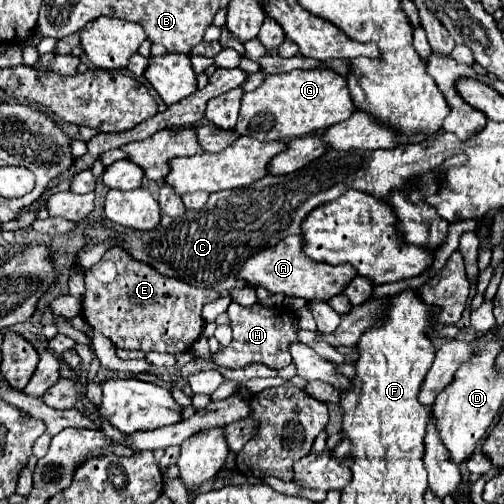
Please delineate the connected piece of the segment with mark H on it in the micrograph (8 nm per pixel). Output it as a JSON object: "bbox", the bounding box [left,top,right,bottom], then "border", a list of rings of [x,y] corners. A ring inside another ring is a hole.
{"bbox":[211,302,297,368],"border":[[[231,302],[227,308],[231,328],[233,328],[233,340],[231,344],[217,352],[211,354],[211,360],[215,360],[219,366],[227,368],[243,368],[251,362],[263,362],[271,368],[285,368],[291,362],[289,356],[289,344],[297,342],[295,336],[295,314],[283,306],[279,308],[265,308],[261,304],[253,304],[249,308],[243,308],[237,302]]]}

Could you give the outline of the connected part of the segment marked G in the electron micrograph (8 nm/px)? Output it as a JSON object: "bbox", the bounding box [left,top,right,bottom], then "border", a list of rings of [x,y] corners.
{"bbox":[235,68,355,142],"border":[[[327,68],[291,70],[285,74],[267,76],[259,88],[243,96],[235,132],[239,136],[253,136],[265,142],[299,138],[347,120],[353,110],[355,108],[347,90],[347,80],[337,72]]]}

